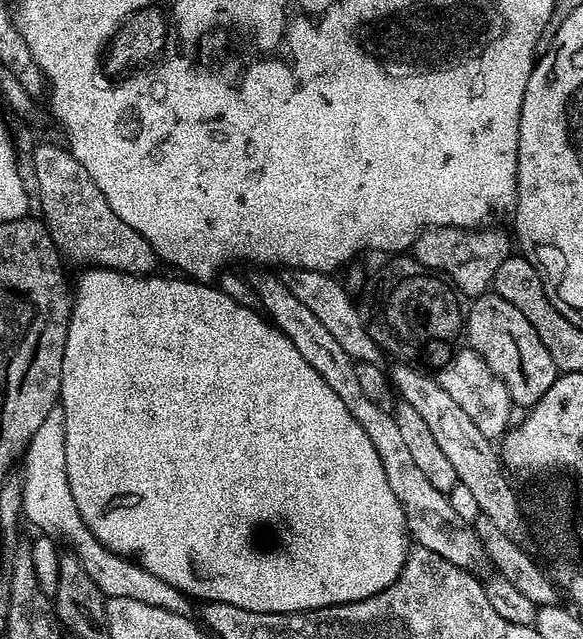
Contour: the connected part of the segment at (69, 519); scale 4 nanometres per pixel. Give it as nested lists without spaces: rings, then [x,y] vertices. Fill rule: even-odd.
[[[60,415],[51,416],[50,420],[39,427],[36,435],[32,435],[21,465],[21,516],[26,521],[30,520],[38,528],[39,534],[55,538],[63,546],[66,544],[65,548],[76,555],[84,571],[92,575],[92,583],[100,587],[103,598],[136,599],[139,603],[148,603],[152,607],[160,607],[173,613],[191,612],[188,605],[190,603],[179,589],[156,579],[152,571],[140,567],[129,557],[122,557],[104,547],[104,543],[100,543],[100,539],[96,539],[92,531],[88,531],[88,523],[80,519],[80,507],[76,507],[76,499],[72,499],[72,487],[68,487],[68,467],[64,459],[64,419]]]

